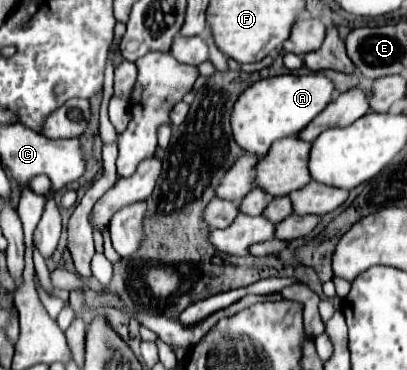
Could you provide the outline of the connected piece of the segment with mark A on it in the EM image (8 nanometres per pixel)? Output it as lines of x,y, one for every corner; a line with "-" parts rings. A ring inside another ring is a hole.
284,74
284,76
272,76
258,80
242,96
238,98
238,104
234,104
232,112
232,132
238,144
262,158
268,154
270,146
286,136
300,134
334,98
334,82
322,74

